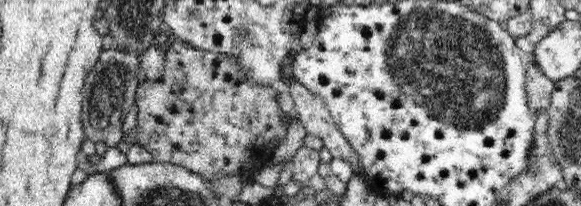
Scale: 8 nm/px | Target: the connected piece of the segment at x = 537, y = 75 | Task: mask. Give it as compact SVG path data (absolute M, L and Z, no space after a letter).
M534 58L530 60L525 78L527 102L530 109L535 112L547 110L551 104L551 95L554 87L555 81L548 80L544 74L538 71Z

